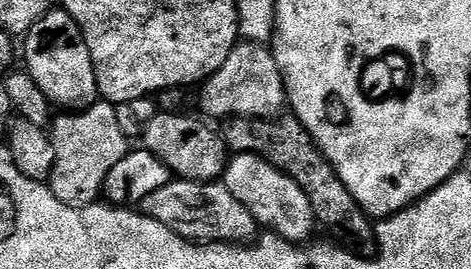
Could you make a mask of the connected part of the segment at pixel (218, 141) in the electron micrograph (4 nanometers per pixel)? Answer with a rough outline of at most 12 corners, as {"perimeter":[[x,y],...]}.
{"perimeter":[[178,112],[145,123],[143,149],[181,180],[226,171],[221,135]]}

